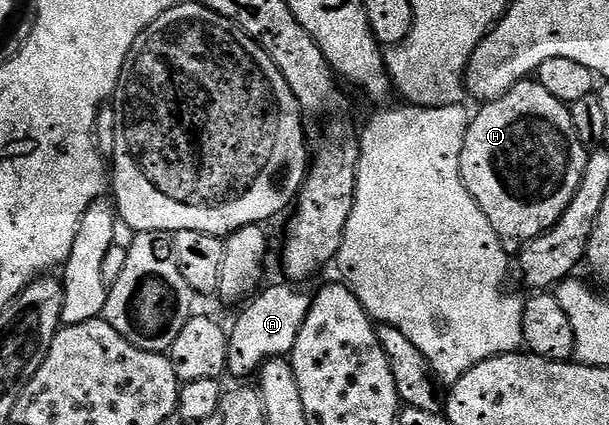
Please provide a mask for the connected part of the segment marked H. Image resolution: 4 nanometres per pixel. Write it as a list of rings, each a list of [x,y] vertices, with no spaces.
[[[534,78],[520,81],[505,93],[505,97],[483,103],[480,108],[474,112],[461,149],[461,187],[475,198],[474,206],[489,217],[489,225],[493,225],[502,240],[511,245],[526,245],[532,239],[546,235],[567,211],[583,180],[588,148],[584,147],[581,137],[577,137],[577,129],[573,129],[570,106],[557,101],[557,97]]]

